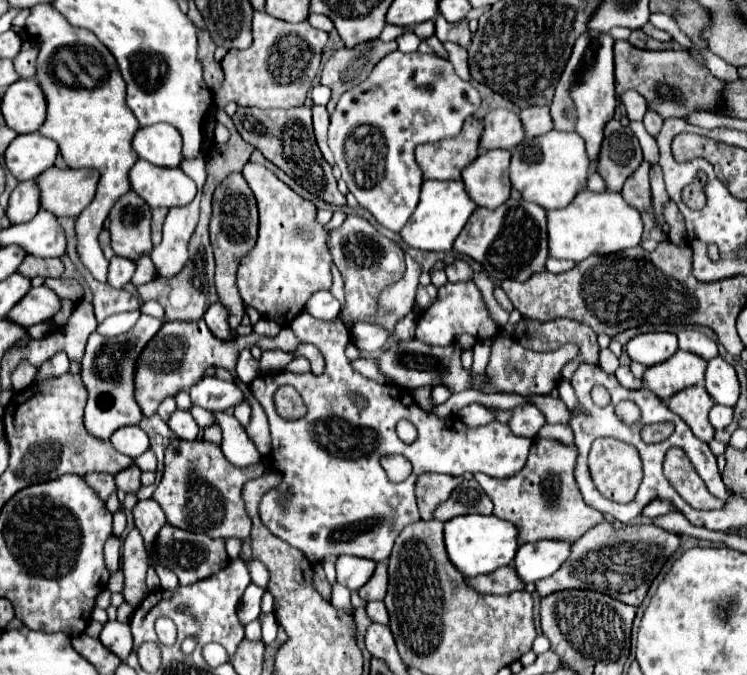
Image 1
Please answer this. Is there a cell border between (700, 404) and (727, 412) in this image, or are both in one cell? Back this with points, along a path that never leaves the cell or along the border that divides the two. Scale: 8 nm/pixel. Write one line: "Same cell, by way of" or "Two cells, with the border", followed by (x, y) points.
Two cells, with the border (715, 403), (714, 406), (712, 406), (712, 409), (709, 413), (709, 419), (712, 423), (712, 426), (715, 428), (715, 431)

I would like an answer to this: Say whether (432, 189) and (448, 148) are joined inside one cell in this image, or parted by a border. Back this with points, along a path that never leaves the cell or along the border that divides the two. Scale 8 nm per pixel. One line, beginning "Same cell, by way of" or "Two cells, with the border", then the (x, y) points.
Two cells, with the border (424, 179), (434, 179), (441, 181), (461, 180)

